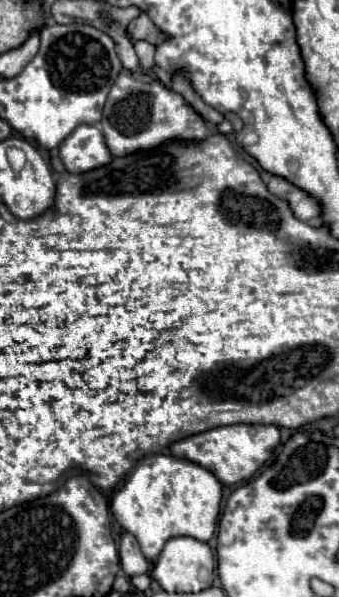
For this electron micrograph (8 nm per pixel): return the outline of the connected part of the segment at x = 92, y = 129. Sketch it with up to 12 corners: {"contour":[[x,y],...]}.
{"contour":[[82,124],[60,144],[66,170],[110,162],[98,126]]}

